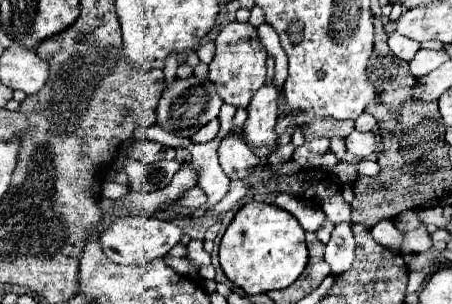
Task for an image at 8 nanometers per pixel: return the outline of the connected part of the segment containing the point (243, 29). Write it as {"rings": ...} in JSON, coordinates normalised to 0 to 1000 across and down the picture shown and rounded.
{"rings":[[[513,69],[491,89],[478,122],[478,181],[465,201],[465,266],[473,273],[482,313],[496,339],[518,352],[549,352],[558,313],[584,280],[588,260],[588,161],[571,135],[566,95],[549,76]]]}

